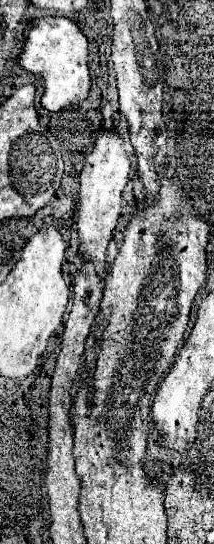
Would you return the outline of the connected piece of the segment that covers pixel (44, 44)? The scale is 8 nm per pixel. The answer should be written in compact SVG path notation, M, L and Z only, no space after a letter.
M42 17L30 29L24 51L20 55L20 65L44 77L44 95L42 107L48 111L60 111L78 101L84 101L90 91L90 73L88 73L88 39L82 29L66 17Z

